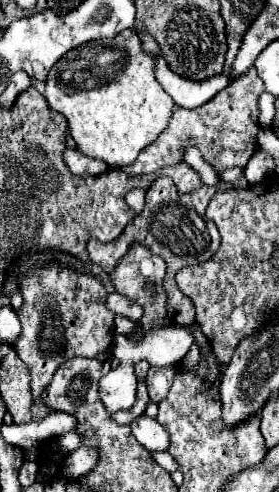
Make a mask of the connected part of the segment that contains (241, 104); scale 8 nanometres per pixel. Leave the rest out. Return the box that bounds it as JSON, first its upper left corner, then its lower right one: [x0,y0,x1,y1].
[123,66,263,176]

